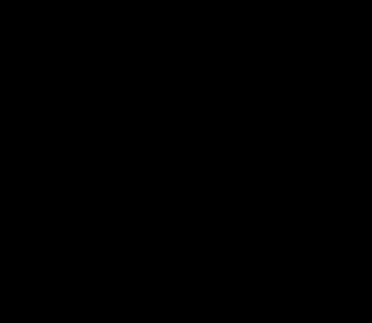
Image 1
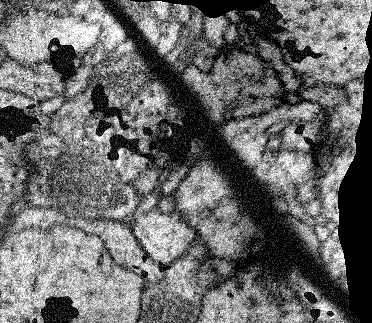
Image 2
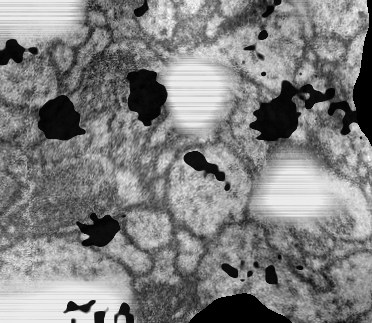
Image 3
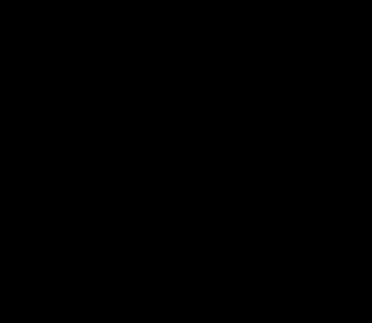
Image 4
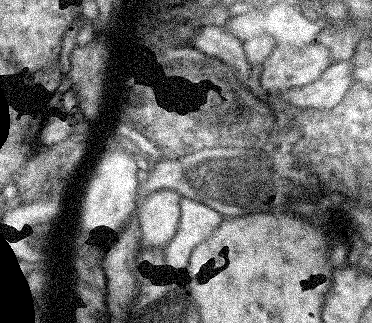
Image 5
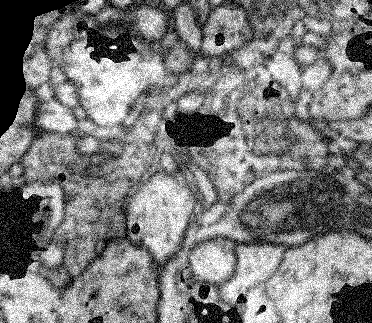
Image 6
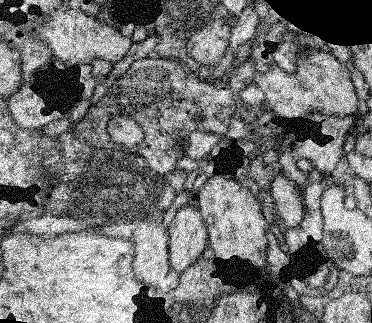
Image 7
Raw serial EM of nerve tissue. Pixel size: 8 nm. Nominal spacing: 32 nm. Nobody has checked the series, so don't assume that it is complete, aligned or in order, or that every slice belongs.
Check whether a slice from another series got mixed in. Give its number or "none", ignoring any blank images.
none

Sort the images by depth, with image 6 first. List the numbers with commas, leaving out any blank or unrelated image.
6, 5, 3, 2, 7

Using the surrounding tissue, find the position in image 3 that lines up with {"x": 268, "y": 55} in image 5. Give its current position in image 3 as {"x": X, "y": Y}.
{"x": 52, "y": 63}

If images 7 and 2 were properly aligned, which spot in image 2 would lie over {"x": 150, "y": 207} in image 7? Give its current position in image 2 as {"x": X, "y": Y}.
{"x": 106, "y": 207}

